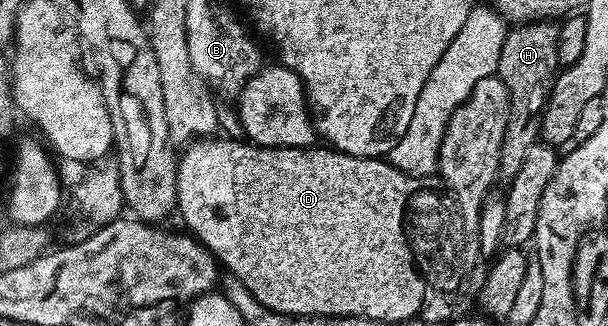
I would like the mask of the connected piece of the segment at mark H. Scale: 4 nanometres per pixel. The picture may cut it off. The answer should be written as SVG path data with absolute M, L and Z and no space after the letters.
M550 19L534 22L519 22L508 31L505 42L501 46L498 76L505 82L505 90L509 90L509 118L505 126L505 138L501 138L501 154L499 155L498 179L510 182L513 174L521 170L525 162L525 153L540 139L539 127L543 121L543 107L561 65L557 58L557 38L559 24Z

